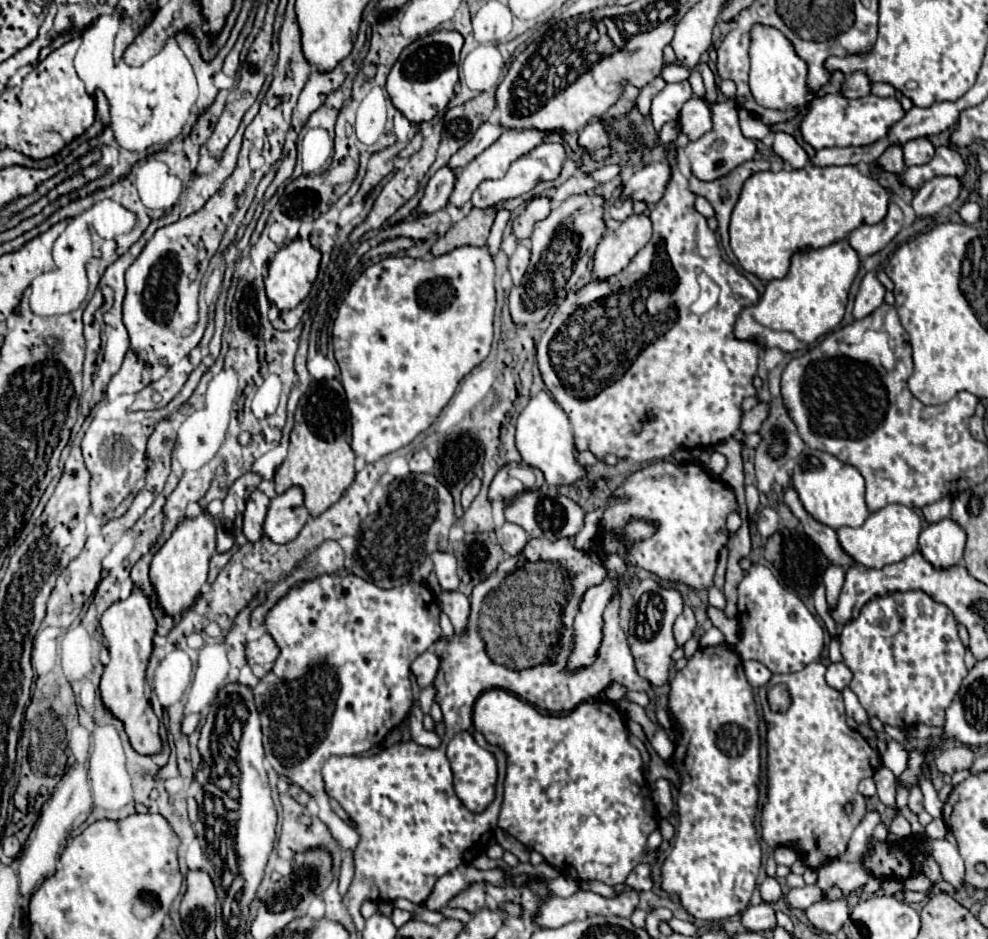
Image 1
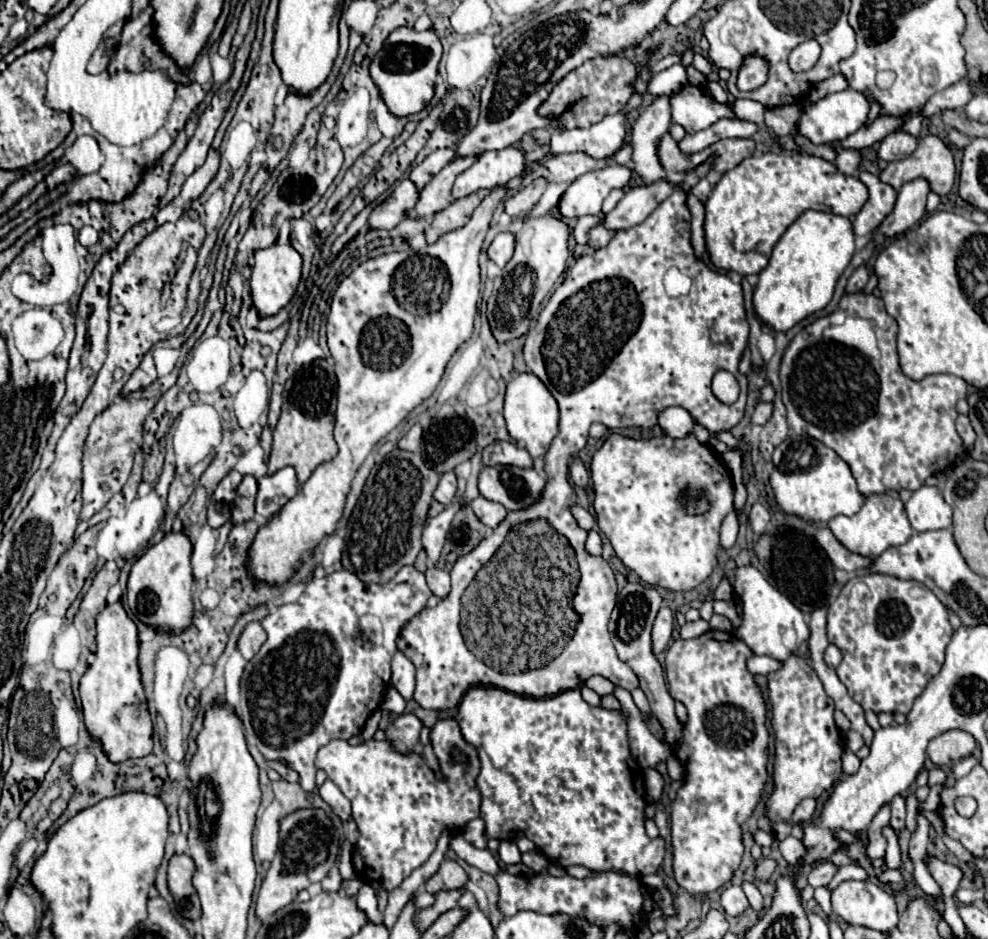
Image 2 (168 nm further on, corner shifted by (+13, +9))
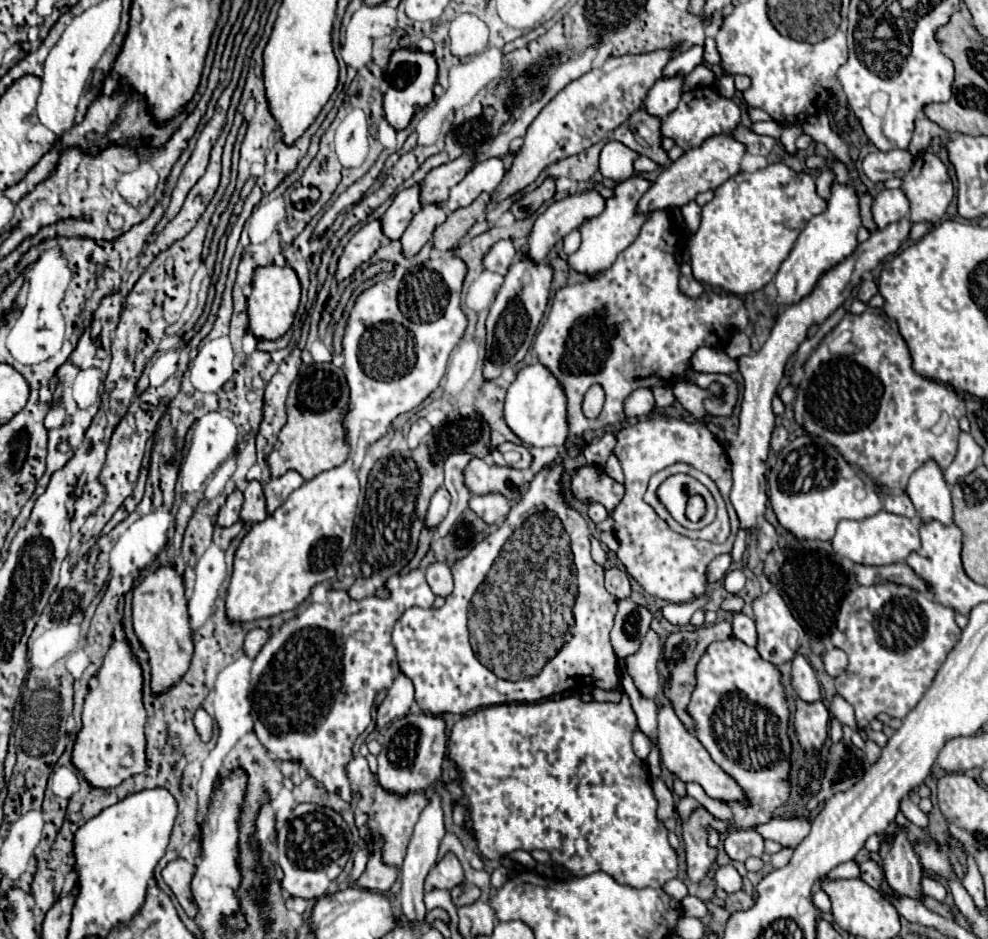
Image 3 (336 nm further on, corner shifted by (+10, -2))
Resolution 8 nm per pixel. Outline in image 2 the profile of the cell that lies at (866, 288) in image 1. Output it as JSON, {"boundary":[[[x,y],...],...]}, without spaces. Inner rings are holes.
{"boundary":[[[859,266],[859,268],[857,268],[853,274],[851,274],[851,278],[849,278],[849,282],[847,282],[845,292],[847,292],[847,294],[861,292],[861,290],[865,288],[865,284],[867,284],[867,278],[869,278],[867,268],[865,268],[865,266]]]}

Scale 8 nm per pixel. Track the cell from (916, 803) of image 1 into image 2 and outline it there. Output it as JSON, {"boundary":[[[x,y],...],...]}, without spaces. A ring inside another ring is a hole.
{"boundary":[[[895,796],[891,800],[891,826],[895,830],[901,830],[905,826],[905,798]]]}

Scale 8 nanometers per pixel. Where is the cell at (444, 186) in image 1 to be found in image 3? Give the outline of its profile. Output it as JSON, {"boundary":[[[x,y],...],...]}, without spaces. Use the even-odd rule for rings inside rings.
{"boundary":[[[372,221],[366,223],[344,247],[344,253],[338,261],[338,269],[336,269],[336,281],[342,281],[346,277],[350,277],[364,261],[368,261],[376,249],[386,243],[382,229],[380,229],[380,221]]]}

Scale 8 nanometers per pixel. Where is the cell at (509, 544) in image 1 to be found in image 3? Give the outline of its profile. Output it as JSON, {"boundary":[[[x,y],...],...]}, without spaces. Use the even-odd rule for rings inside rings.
{"boundary":[[[492,493],[492,495],[472,495],[470,497],[470,509],[480,519],[484,519],[488,525],[498,525],[508,515],[510,503],[500,493]]]}

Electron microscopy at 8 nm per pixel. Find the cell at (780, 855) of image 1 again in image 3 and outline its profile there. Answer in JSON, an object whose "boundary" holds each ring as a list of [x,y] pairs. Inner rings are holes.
{"boundary":[[[732,829],[724,837],[724,851],[732,861],[746,861],[748,857],[762,857],[764,839],[754,829]]]}

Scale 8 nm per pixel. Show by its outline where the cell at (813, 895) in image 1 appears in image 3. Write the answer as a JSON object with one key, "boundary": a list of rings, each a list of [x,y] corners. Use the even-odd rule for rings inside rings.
{"boundary":[[[852,859],[852,861],[842,863],[836,869],[832,869],[828,873],[828,877],[830,879],[852,879],[852,877],[860,877],[860,865],[858,865],[858,861]]]}

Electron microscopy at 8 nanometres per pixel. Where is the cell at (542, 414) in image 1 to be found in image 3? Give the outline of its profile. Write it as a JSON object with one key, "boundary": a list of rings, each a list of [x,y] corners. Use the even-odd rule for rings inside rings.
{"boundary":[[[542,363],[526,365],[510,383],[504,401],[504,419],[508,427],[528,445],[534,447],[562,447],[568,437],[566,395],[560,381]]]}

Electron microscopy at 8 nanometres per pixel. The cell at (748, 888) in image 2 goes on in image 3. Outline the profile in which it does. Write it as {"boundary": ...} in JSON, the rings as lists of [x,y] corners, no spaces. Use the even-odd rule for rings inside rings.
{"boundary":[[[722,865],[716,867],[714,871],[714,881],[726,891],[726,893],[734,893],[742,887],[742,877],[738,875],[738,871],[732,865]]]}

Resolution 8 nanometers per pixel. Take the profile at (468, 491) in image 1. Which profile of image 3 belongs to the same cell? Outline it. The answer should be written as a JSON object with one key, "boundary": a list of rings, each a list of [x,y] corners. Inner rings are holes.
{"boundary":[[[440,487],[440,489],[434,493],[432,501],[430,501],[430,507],[428,507],[424,525],[426,525],[428,529],[436,529],[438,523],[446,517],[448,507],[450,507],[450,495],[448,495],[448,491],[446,491],[444,487]]]}

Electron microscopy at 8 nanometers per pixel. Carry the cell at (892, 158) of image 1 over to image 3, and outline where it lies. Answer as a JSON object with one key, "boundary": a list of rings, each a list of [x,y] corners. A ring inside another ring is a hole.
{"boundary":[[[822,169],[816,177],[816,193],[822,197],[822,199],[828,199],[830,195],[830,185],[834,181],[834,173],[830,169]]]}

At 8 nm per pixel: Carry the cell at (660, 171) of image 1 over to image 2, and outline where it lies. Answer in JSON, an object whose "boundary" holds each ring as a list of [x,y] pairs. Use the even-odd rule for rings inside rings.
{"boundary":[[[623,164],[605,166],[601,170],[587,172],[577,178],[565,192],[559,204],[559,212],[563,218],[579,218],[585,214],[599,214],[601,204],[607,194],[615,188],[625,188],[631,182],[631,168]]]}

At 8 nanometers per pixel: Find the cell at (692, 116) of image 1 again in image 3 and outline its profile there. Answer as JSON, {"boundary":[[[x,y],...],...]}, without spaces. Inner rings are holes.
{"boundary":[[[696,87],[682,93],[682,99],[676,111],[672,111],[672,115],[666,115],[662,119],[660,133],[664,137],[674,139],[674,143],[686,151],[686,149],[698,147],[712,135],[732,133],[738,127],[738,123],[740,123],[740,109],[732,99],[720,97],[714,87]]]}

